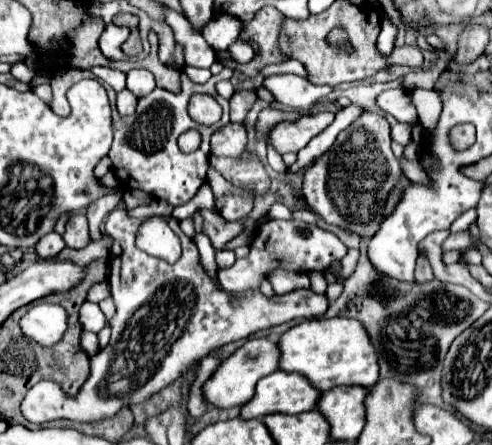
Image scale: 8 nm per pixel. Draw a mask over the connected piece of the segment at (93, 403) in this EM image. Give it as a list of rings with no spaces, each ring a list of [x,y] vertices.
[[[123,206],[115,208],[107,216],[105,232],[113,238],[113,246],[111,246],[111,254],[109,254],[109,284],[111,284],[111,296],[113,296],[113,302],[117,308],[113,320],[109,322],[111,342],[105,350],[101,350],[99,354],[95,354],[91,358],[91,374],[85,380],[85,384],[81,386],[77,396],[67,398],[65,394],[61,394],[59,384],[55,384],[55,382],[35,384],[27,392],[27,396],[21,404],[23,416],[29,418],[31,422],[39,422],[39,416],[37,416],[39,398],[61,398],[59,404],[53,408],[53,420],[65,418],[65,420],[79,420],[79,422],[99,422],[99,420],[111,418],[125,406],[131,408],[133,404],[147,402],[151,396],[155,396],[157,392],[161,392],[163,388],[173,384],[181,374],[185,374],[185,370],[189,370],[189,366],[195,366],[209,352],[213,352],[233,340],[249,338],[251,334],[255,334],[259,330],[279,326],[279,324],[295,320],[295,318],[319,318],[327,312],[327,306],[329,306],[327,298],[319,296],[311,290],[295,290],[291,294],[275,296],[271,300],[265,298],[261,292],[247,292],[239,300],[235,300],[233,296],[229,298],[229,294],[221,292],[217,288],[217,284],[213,282],[213,278],[203,268],[199,250],[197,250],[195,242],[181,232],[179,220],[171,218],[171,230],[179,236],[179,240],[183,244],[183,254],[177,260],[177,264],[169,264],[161,258],[153,258],[135,246],[136,235],[142,221],[142,219],[129,216]]]

